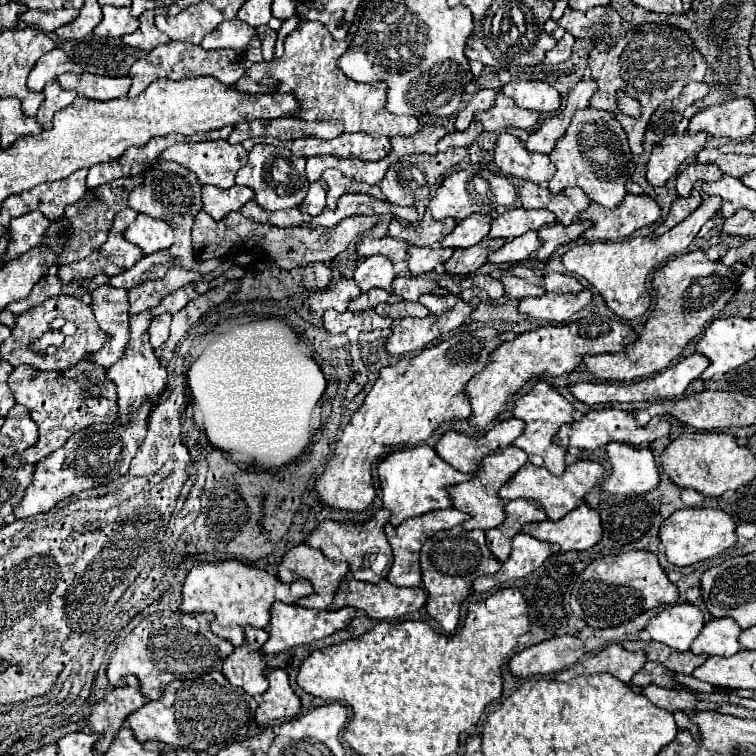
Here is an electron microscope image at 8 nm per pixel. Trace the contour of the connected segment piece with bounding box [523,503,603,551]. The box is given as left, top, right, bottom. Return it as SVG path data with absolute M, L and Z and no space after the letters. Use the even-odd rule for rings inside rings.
M579 505L559 521L541 521L523 527L525 533L557 545L561 551L587 551L603 537L601 517L589 505Z

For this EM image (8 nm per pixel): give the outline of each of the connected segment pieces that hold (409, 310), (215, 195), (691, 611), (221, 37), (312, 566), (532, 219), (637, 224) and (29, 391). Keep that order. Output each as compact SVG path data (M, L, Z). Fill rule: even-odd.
M401 301L401 303L395 303L395 305L387 305L387 303L381 303L375 307L375 311L383 317L391 317L391 319L403 319L403 317L427 317L429 311L427 307L423 307L421 303L409 303L409 301Z
M203 185L203 211L209 213L215 221L225 217L231 211L239 211L247 201L253 199L253 191L249 187L235 185L231 189L219 189L211 185Z
M681 603L663 609L647 623L645 629L653 641L665 643L677 651L689 651L703 625L705 619L701 609L691 603Z
M239 19L224 21L205 36L203 49L223 49L223 47L235 49L237 53L249 51L251 61L263 61L261 41L257 37L257 31Z
M309 545L293 547L279 565L279 579L283 583L293 583L297 579L309 579L315 587L315 593L297 605L307 609L327 609L335 597L335 589L349 573L347 563L333 563L323 557L319 549Z
M507 209L505 213L497 215L491 223L489 239L515 239L527 231L537 231L541 225L553 225L555 215L551 211L527 211L527 209Z
M627 193L615 209L605 209L599 203L591 203L577 215L577 219L593 223L583 233L587 241L623 241L637 229L655 223L659 217L661 209L651 197L631 193Z
M89 355L83 361L79 361L75 367L55 373L39 371L31 365L17 365L9 375L9 387L15 395L15 401L25 405L31 419L37 423L39 441L21 455L7 457L5 459L7 467L17 469L21 465L33 465L43 457L51 455L55 449L59 449L79 429L85 429L93 423L117 421L115 387L111 385L111 381L107 381L103 369L95 369L95 365L91 365Z

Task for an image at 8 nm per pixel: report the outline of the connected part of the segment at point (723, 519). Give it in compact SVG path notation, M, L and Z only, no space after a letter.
M679 509L671 517L667 517L665 525L661 527L661 545L669 563L673 565L693 565L723 553L725 549L733 547L737 541L735 521L729 513L719 509Z

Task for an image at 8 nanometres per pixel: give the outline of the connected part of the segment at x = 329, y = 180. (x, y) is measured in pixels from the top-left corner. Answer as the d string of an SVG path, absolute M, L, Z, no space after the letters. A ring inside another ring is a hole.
M327 169L321 179L327 183L327 209L335 209L335 203L341 195L345 193L367 193L373 195L377 199L385 199L381 189L377 185L367 185L367 183L359 183L353 181L349 177L345 177L341 171L337 169Z

